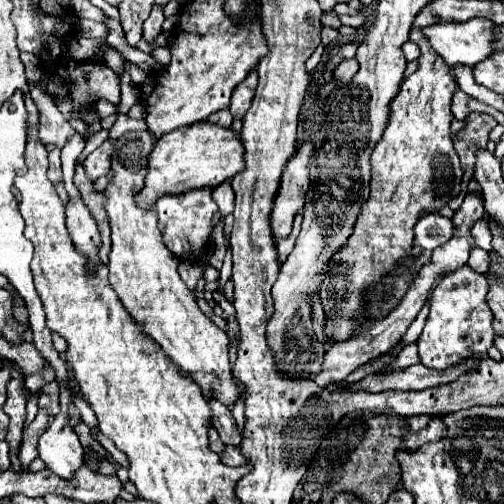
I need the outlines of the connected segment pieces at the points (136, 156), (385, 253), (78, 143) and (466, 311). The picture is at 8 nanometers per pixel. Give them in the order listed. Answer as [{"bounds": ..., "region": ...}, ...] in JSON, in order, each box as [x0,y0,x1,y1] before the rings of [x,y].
[{"bounds":[106,130,240,404],"region":[[[146,130],[126,132],[116,140],[112,154],[114,178],[108,182],[106,212],[112,228],[112,250],[108,260],[110,286],[122,300],[124,308],[150,332],[150,336],[162,346],[182,372],[190,374],[202,388],[206,398],[216,398],[222,404],[234,404],[240,390],[232,382],[228,362],[228,336],[220,330],[196,304],[186,284],[178,274],[178,258],[170,256],[162,242],[158,228],[158,216],[154,210],[142,210],[134,202],[134,194],[144,188],[146,160],[152,150],[152,136]]]},{"bounds":[320,28,462,322],"region":[[[412,28],[410,40],[420,48],[418,70],[404,78],[398,96],[390,104],[386,132],[372,152],[370,198],[362,206],[352,236],[340,252],[332,256],[324,272],[320,300],[328,322],[336,318],[360,318],[364,304],[362,288],[378,282],[402,256],[410,254],[410,246],[414,244],[412,228],[420,214],[424,210],[436,212],[460,190],[462,168],[450,138],[450,124],[454,120],[450,108],[452,96],[460,90],[454,78],[454,66],[446,64],[434,48],[430,48],[421,30]]]},{"bounds":[62,134,86,198],"region":[[[74,134],[74,136],[66,142],[66,146],[62,148],[62,172],[64,172],[64,174],[62,174],[62,180],[64,180],[64,188],[66,188],[66,192],[68,192],[70,198],[80,196],[78,188],[74,188],[74,184],[72,184],[72,178],[74,178],[76,158],[82,154],[84,144],[86,144],[86,140],[82,140],[80,134]]]},{"bounds":[416,264,494,370],"region":[[[468,264],[466,268],[458,268],[458,272],[450,272],[450,276],[442,278],[442,282],[436,286],[432,294],[426,326],[416,342],[420,362],[424,366],[444,370],[456,366],[458,362],[470,356],[484,356],[488,348],[494,346],[494,314],[486,304],[488,288],[488,278],[472,270]]]}]

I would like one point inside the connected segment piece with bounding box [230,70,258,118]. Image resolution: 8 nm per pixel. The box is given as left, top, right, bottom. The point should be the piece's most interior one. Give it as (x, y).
(242, 96)

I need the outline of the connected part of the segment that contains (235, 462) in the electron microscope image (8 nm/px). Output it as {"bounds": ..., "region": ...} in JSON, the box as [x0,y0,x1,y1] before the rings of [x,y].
{"bounds":[222,446,246,466],"region":[[[226,446],[226,450],[222,452],[222,464],[226,466],[244,466],[246,458],[240,454],[240,450],[236,446]]]}

